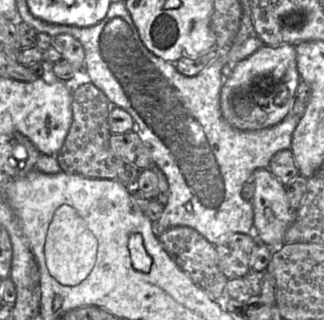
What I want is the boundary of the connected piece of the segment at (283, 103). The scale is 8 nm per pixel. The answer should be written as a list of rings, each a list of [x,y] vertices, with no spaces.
[[[263,45],[248,58],[238,62],[231,75],[225,78],[220,92],[220,108],[224,119],[243,131],[254,131],[277,125],[291,114],[301,77],[297,70],[295,45]]]

